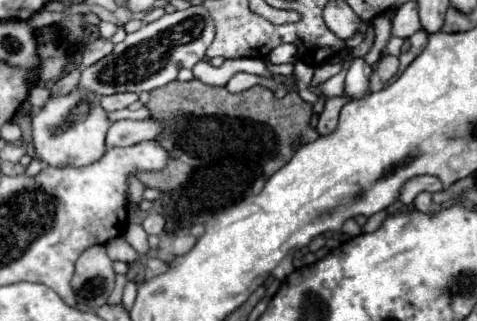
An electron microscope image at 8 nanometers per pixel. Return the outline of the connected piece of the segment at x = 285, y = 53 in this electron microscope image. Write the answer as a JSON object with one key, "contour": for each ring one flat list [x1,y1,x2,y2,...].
{"contour":[[280,45,276,47,270,55,268,55,268,61,272,65,280,65,280,63,296,63,296,47,294,45]]}

